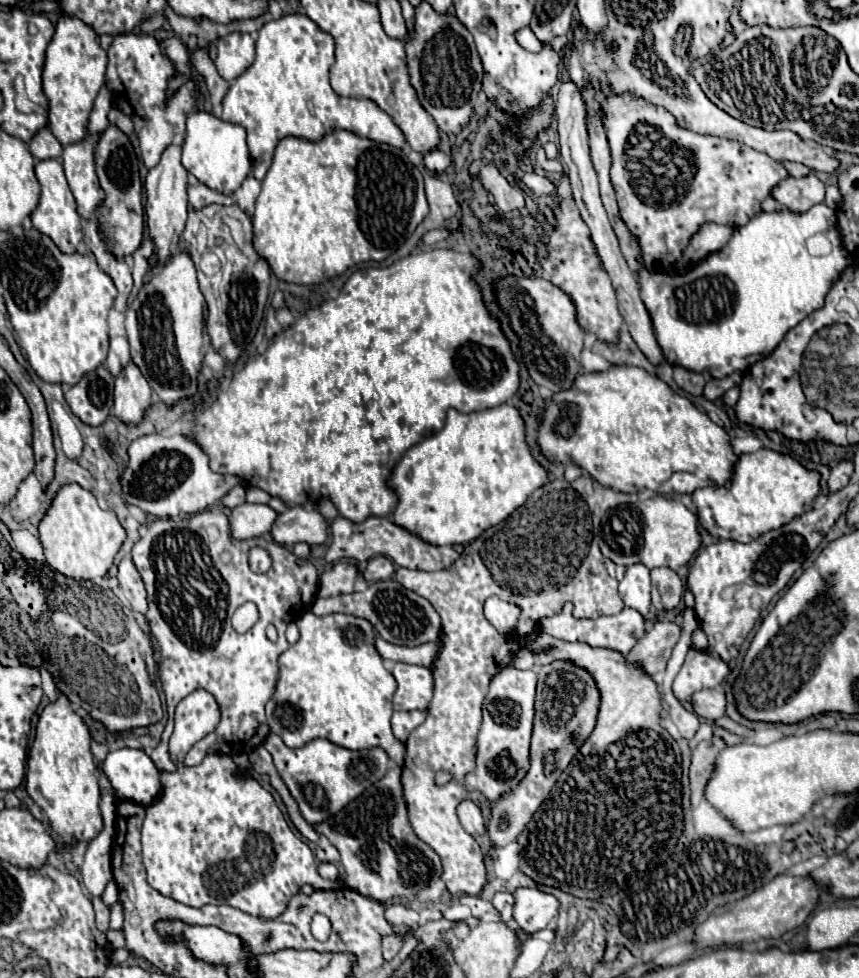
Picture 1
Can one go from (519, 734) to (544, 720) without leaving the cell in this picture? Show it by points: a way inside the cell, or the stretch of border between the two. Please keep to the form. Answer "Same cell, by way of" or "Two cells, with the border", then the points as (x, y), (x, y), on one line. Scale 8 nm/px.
Two cells, with the border (513, 789), (518, 787), (518, 784), (530, 771), (530, 746), (537, 692), (536, 670)

